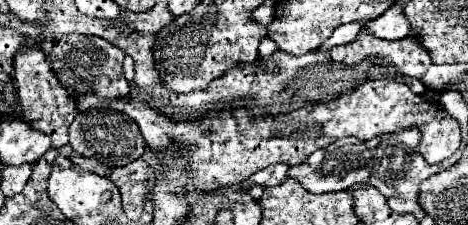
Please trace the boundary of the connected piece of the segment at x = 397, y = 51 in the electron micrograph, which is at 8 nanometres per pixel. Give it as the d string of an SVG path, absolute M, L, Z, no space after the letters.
M363 31L355 41L341 47L333 47L329 53L333 61L345 65L357 65L365 59L389 61L397 73L415 79L421 79L421 75L425 75L425 71L431 67L431 57L425 47L419 47L415 35L397 41L385 41Z

